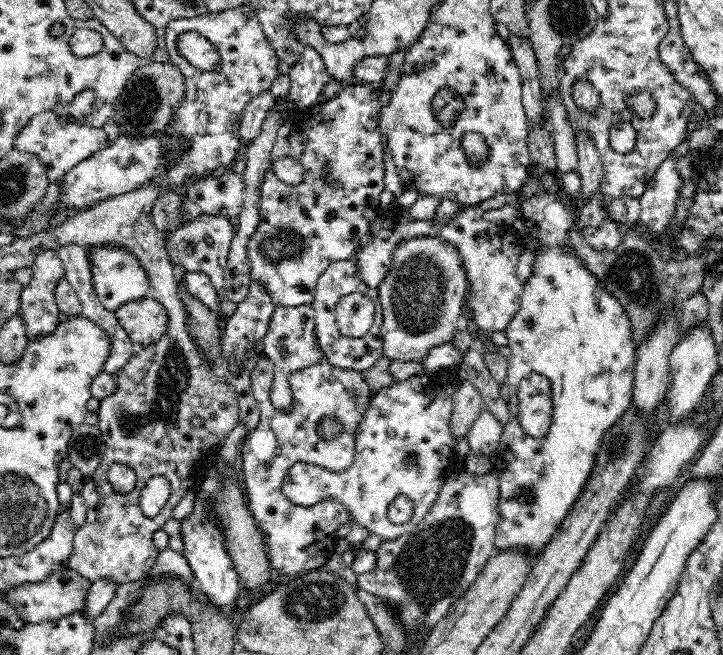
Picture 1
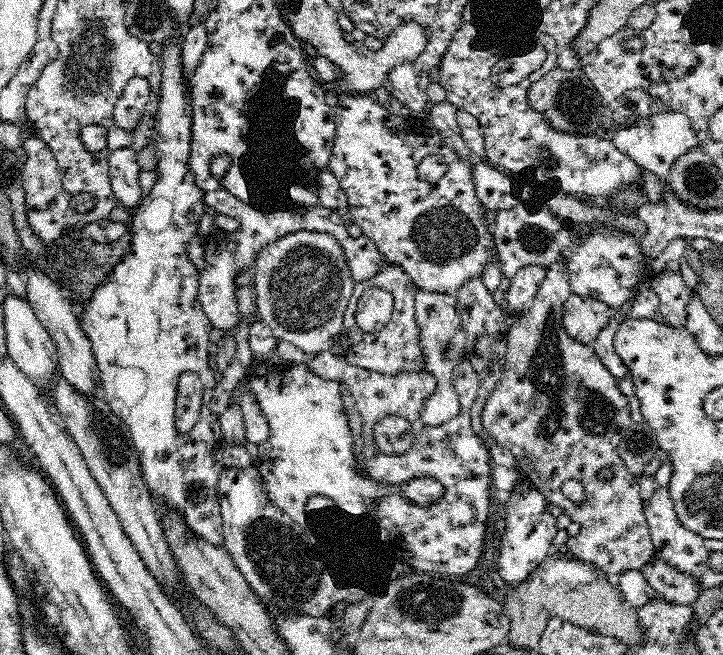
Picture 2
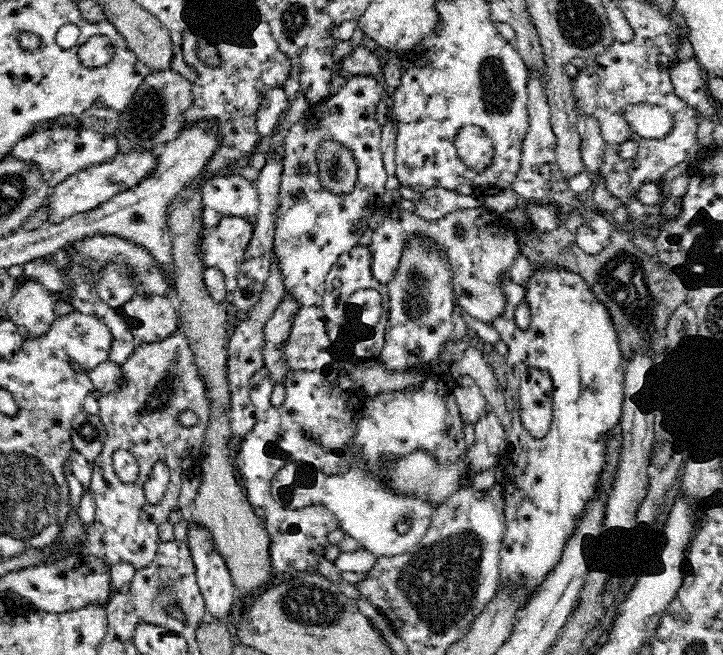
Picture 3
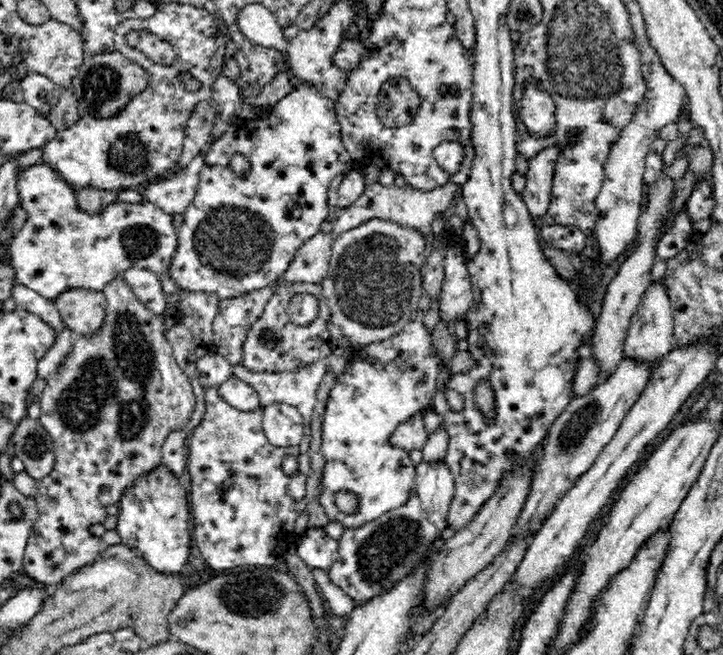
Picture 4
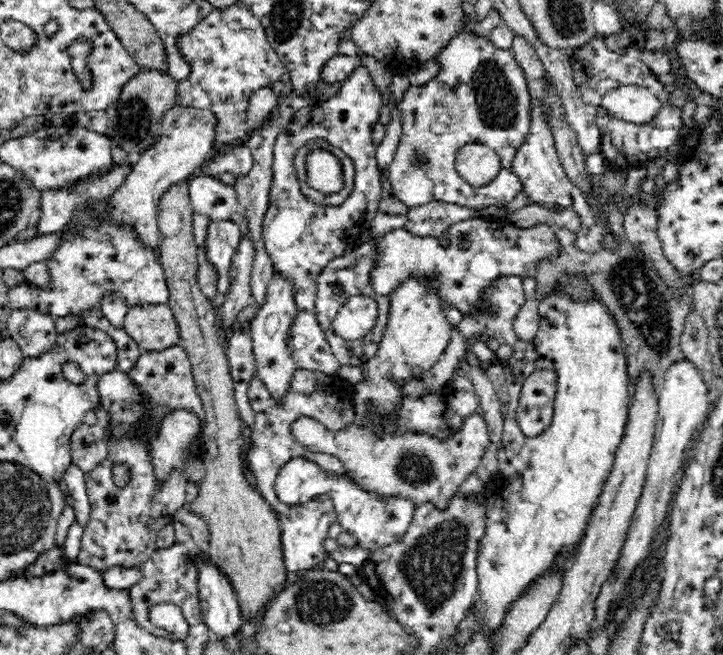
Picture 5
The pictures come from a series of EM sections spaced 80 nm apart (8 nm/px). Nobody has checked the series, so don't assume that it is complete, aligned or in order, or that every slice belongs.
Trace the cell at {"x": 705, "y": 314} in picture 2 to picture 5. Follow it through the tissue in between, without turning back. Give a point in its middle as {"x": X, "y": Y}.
{"x": 7, "y": 357}

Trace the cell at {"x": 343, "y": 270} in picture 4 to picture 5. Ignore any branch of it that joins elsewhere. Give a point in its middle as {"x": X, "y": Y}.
{"x": 392, "y": 462}

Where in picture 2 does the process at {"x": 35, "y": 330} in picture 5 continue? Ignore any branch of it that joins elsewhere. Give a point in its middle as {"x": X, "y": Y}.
{"x": 665, "y": 280}

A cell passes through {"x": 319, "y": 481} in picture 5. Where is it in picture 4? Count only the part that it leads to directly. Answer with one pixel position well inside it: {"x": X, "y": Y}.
{"x": 393, "y": 379}

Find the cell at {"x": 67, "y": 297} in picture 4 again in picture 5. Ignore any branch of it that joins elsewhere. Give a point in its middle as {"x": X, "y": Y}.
{"x": 153, "y": 328}

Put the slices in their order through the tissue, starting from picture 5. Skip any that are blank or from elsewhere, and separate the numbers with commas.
5, 3, 1, 2, 4

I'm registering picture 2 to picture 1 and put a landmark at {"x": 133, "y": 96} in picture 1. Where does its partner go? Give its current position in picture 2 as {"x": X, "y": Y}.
{"x": 586, "y": 102}

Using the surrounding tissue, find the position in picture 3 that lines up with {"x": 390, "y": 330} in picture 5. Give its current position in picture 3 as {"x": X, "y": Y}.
{"x": 394, "y": 325}

